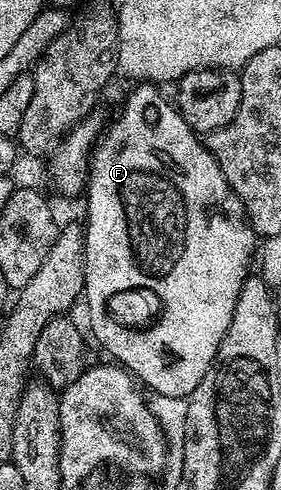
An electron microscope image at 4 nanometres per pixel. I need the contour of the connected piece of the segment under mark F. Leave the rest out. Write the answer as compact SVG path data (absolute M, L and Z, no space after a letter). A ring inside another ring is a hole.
M137 83L132 86L125 106L117 113L117 118L108 124L105 136L100 138L94 155L89 162L89 179L85 182L83 198L85 197L85 288L83 290L83 305L89 308L89 329L93 337L110 353L116 364L126 368L146 390L158 393L164 397L189 398L203 383L203 375L213 368L217 360L219 343L223 343L223 335L231 327L231 315L235 315L235 303L239 299L239 291L245 278L250 276L249 260L254 260L253 241L255 234L245 216L243 203L235 195L235 191L227 183L219 163L205 146L204 140L183 119L176 104L160 93L153 83Z

